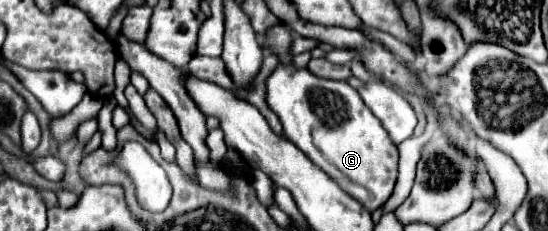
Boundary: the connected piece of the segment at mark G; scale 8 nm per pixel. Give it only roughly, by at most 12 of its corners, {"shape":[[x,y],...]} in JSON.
{"shape":[[278,22],[262,50],[284,136],[374,212],[398,150],[348,82],[294,66]]}

